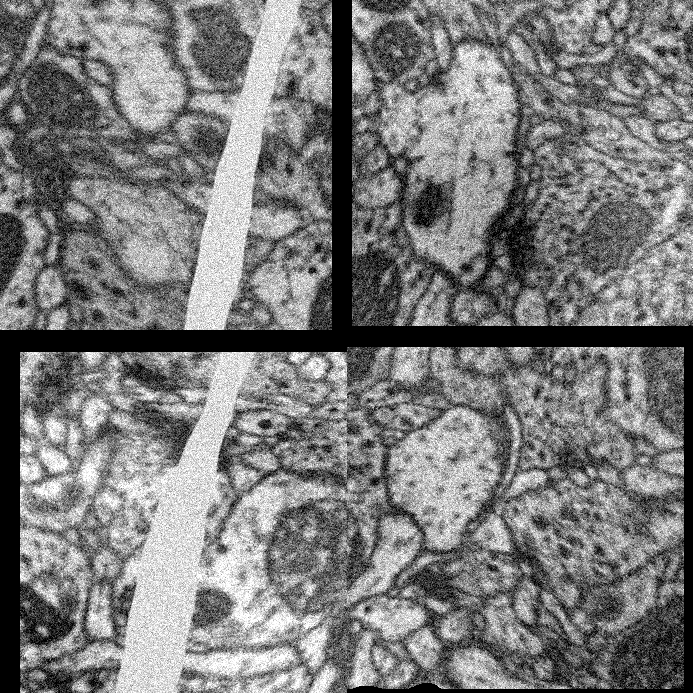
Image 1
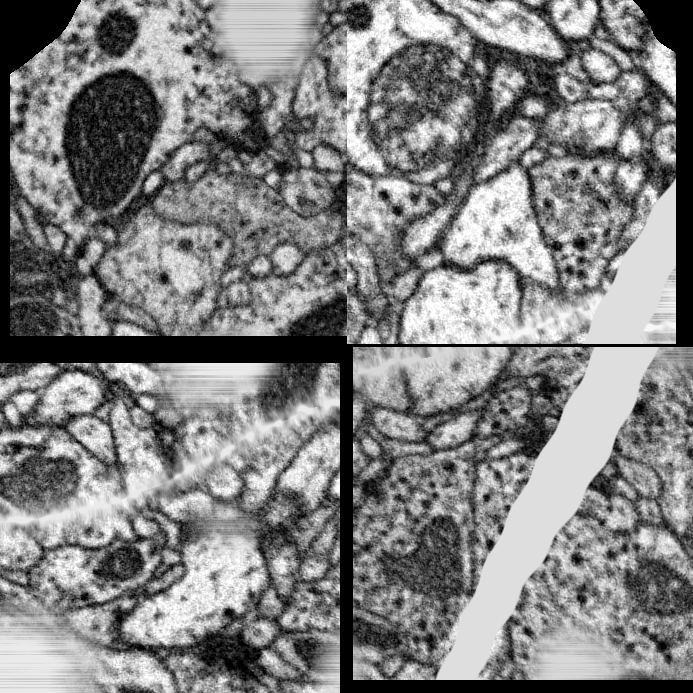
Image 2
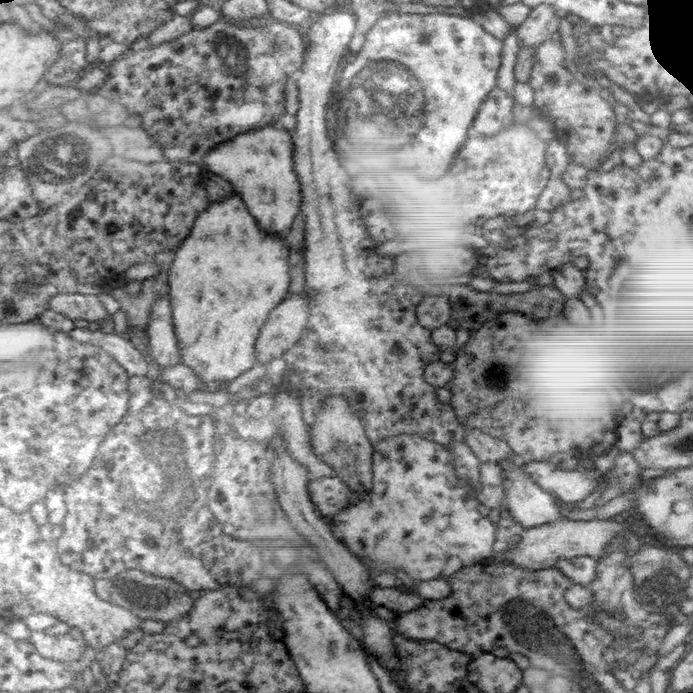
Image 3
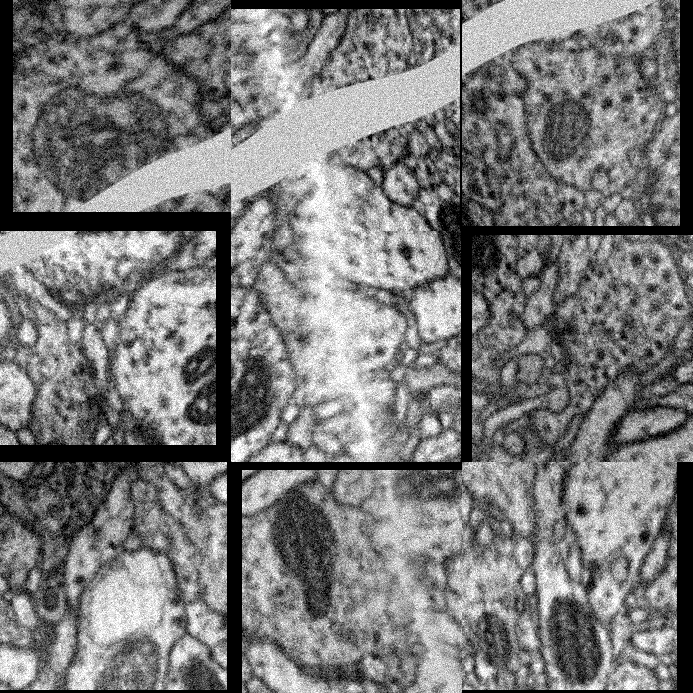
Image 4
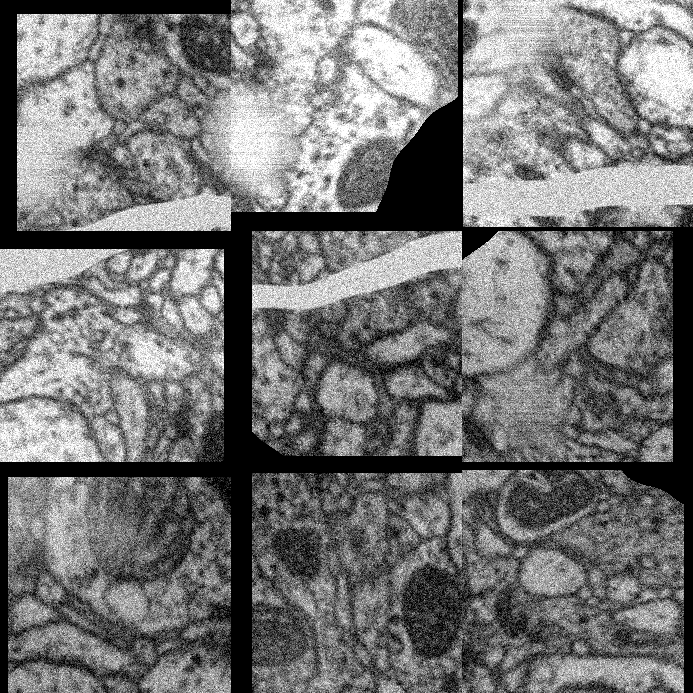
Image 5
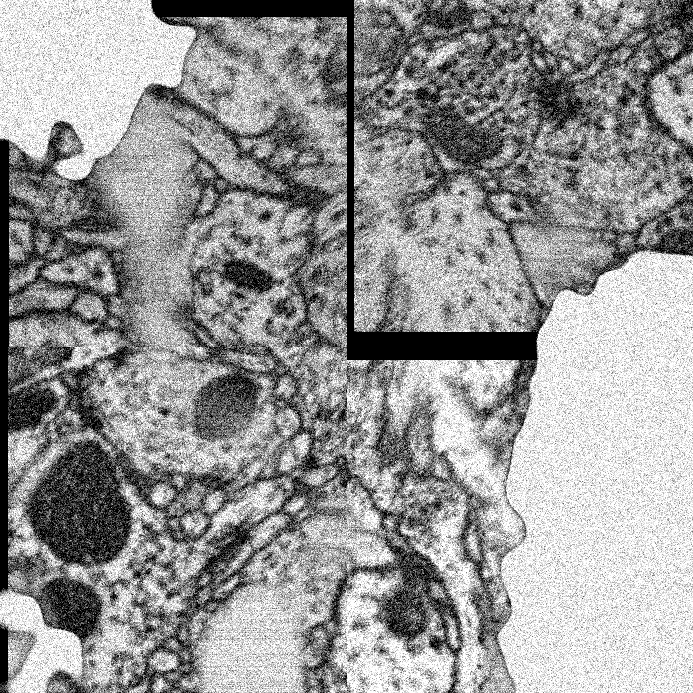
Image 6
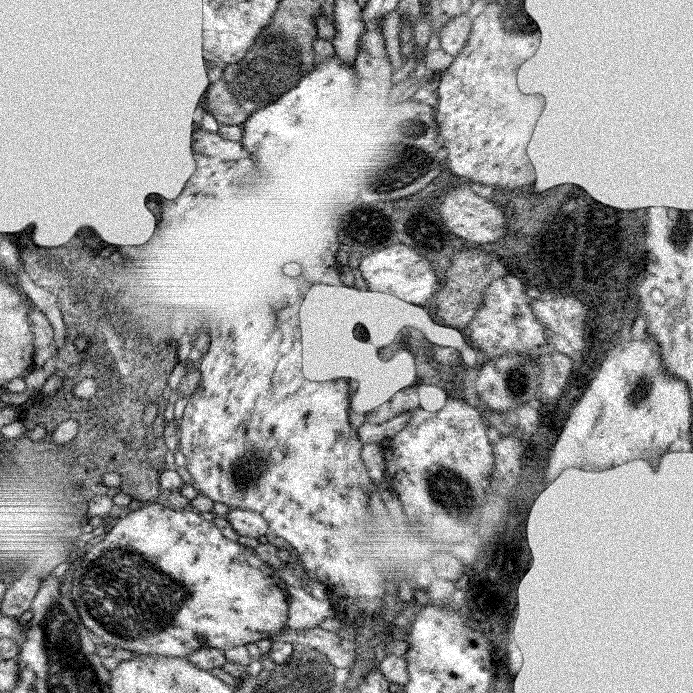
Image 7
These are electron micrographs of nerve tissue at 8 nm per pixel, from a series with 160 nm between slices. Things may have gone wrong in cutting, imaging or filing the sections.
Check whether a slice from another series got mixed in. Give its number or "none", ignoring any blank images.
7

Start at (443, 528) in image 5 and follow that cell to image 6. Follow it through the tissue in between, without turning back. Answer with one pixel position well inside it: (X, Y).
(507, 206)

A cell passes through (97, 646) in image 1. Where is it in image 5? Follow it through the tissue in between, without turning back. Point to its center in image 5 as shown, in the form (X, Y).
(342, 390)

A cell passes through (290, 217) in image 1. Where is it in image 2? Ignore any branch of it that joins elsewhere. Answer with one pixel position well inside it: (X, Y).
(138, 377)

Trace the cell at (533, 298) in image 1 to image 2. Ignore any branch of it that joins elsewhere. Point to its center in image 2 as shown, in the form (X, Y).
(453, 433)

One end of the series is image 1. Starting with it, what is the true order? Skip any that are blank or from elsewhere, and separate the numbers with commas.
1, 2, 3, 6, 4, 5

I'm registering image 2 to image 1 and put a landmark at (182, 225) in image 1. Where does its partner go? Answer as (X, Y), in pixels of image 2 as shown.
(171, 325)

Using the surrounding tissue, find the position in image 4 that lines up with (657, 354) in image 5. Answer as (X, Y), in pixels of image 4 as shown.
(232, 88)

